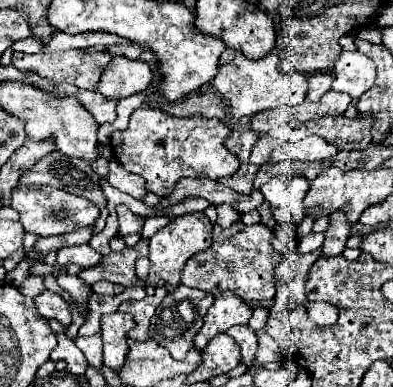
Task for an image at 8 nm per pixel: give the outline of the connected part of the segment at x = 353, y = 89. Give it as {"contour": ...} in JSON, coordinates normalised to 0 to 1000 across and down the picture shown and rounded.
{"contour":[[[868,132],[868,142],[852,152],[847,194],[852,204],[842,214],[842,235],[883,240],[898,256],[939,235],[954,209],[949,158],[913,132]]]}

